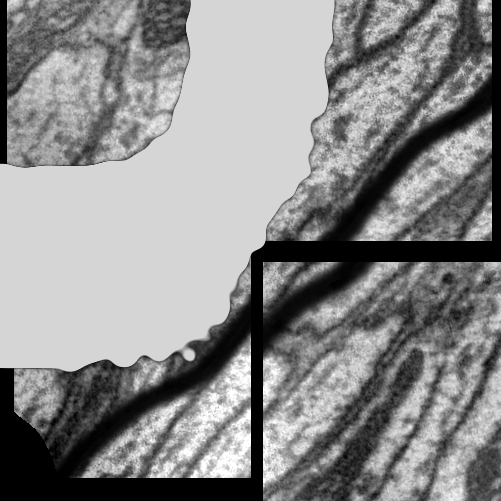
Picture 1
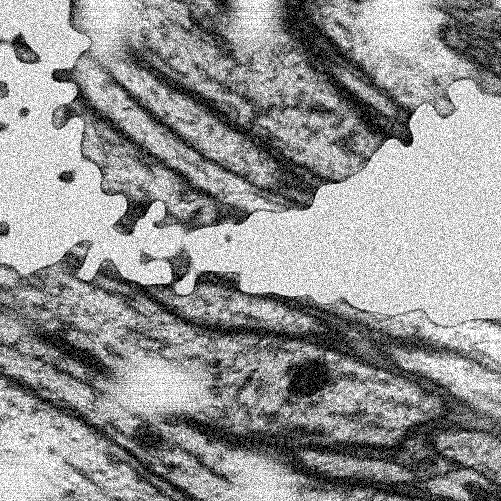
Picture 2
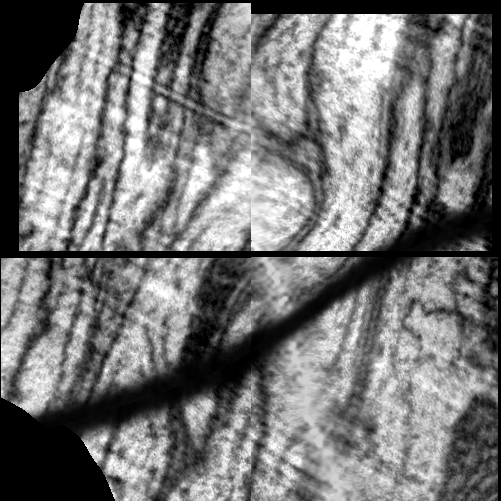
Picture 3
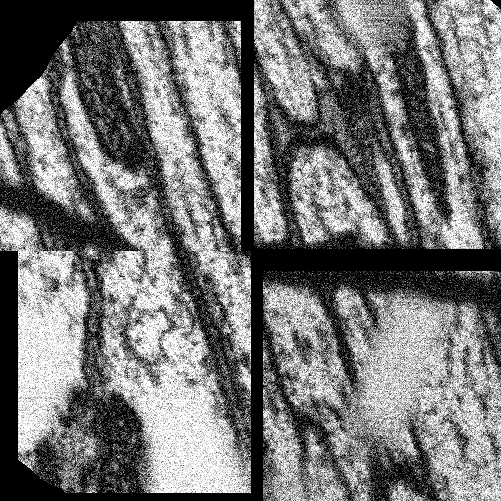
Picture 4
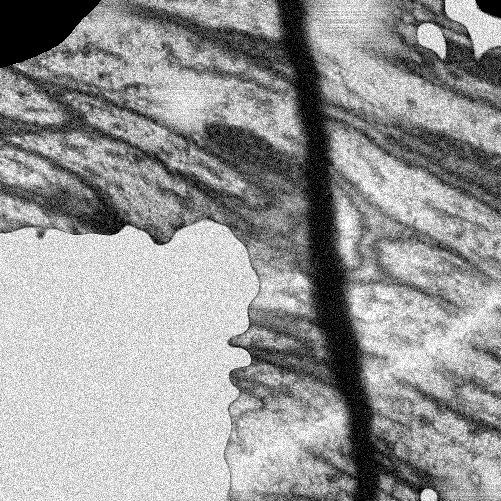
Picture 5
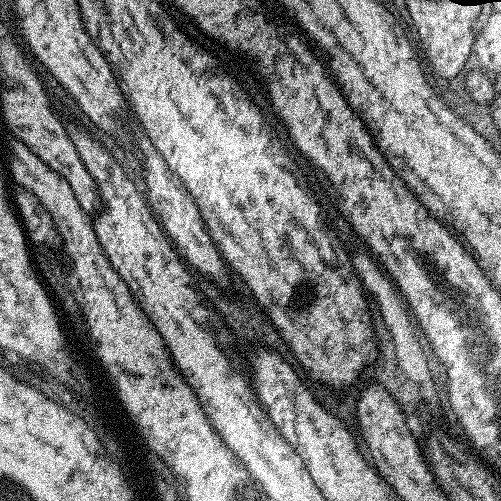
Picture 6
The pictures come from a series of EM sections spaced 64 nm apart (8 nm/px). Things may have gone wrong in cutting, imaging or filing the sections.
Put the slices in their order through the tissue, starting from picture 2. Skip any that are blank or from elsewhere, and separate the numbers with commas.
2, 6, 4, 3, 1, 5

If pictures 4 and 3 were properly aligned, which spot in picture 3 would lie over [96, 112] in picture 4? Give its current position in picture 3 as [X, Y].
[483, 93]

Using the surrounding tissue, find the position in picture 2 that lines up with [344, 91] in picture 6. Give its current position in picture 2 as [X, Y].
[119, 450]

